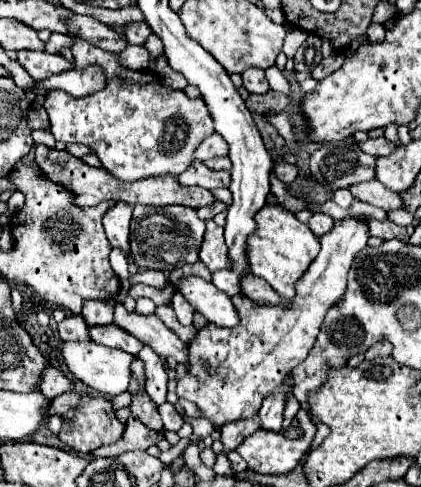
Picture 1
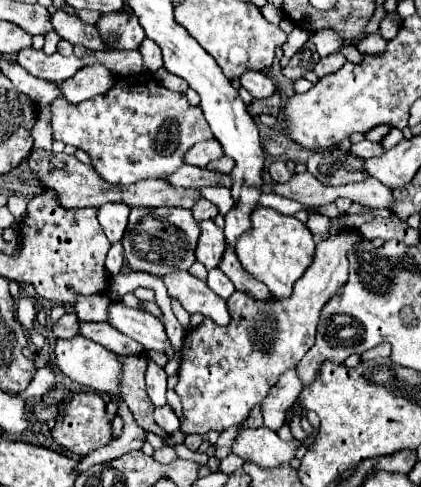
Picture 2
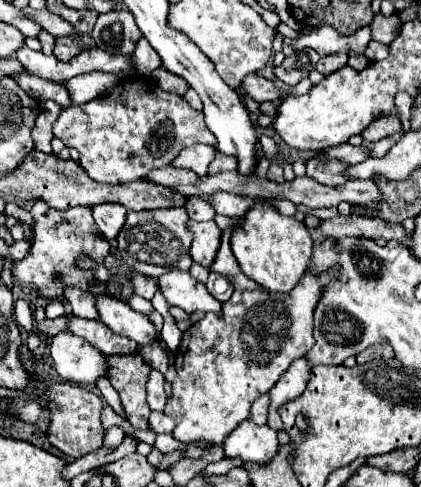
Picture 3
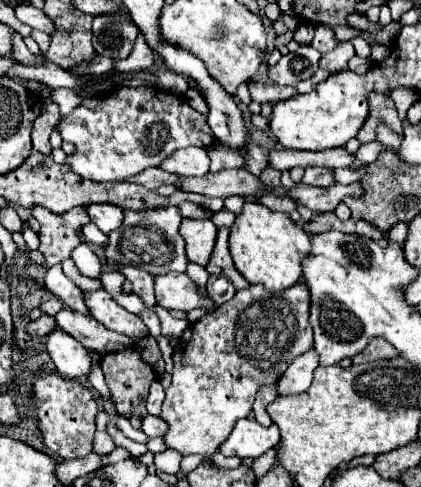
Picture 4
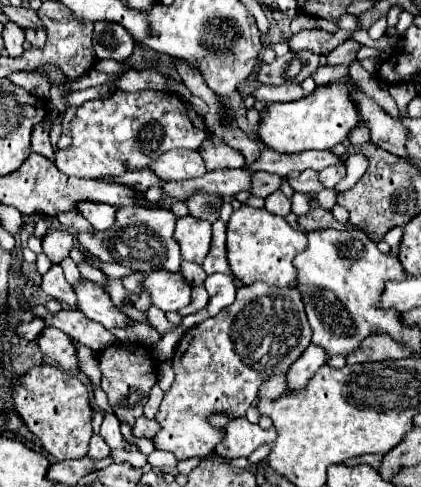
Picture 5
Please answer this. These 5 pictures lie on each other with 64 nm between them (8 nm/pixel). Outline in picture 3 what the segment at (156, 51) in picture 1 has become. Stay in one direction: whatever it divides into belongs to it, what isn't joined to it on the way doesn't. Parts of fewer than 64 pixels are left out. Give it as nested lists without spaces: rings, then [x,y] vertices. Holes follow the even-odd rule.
[[[144,38],[136,42],[136,50],[132,52],[130,62],[144,76],[150,76],[160,66],[160,58],[156,56],[156,50]]]

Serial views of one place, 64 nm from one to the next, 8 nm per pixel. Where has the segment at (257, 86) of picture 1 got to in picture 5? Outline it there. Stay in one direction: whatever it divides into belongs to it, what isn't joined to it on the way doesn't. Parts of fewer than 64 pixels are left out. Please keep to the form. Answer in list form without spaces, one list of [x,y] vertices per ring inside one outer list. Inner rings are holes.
[[[300,84],[296,86],[260,86],[254,92],[256,100],[264,100],[268,104],[272,102],[294,102],[304,96],[304,90]]]

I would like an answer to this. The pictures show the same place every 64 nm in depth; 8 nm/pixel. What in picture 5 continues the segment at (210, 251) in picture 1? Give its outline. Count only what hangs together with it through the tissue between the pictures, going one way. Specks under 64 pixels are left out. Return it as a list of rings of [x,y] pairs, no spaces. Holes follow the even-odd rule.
[[[184,216],[176,220],[174,238],[180,244],[182,260],[202,264],[204,256],[208,254],[210,236],[212,236],[212,228],[208,222],[192,220],[192,216]]]

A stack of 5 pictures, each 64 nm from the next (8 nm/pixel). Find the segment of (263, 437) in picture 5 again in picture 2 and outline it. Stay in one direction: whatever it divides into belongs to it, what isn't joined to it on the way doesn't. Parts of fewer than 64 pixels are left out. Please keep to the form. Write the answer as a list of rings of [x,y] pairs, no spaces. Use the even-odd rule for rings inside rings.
[[[266,426],[240,428],[232,444],[232,454],[240,456],[246,462],[254,462],[264,468],[274,468],[276,464],[290,464],[298,446],[302,446],[302,442],[284,442],[274,430]]]

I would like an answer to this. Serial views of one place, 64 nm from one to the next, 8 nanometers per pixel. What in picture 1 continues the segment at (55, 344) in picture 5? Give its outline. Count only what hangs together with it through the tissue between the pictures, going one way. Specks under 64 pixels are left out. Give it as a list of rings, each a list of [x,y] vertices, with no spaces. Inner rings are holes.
[[[76,340],[76,342],[64,342],[60,348],[60,354],[64,358],[64,364],[68,368],[68,372],[72,374],[72,378],[84,382],[86,386],[110,394],[110,396],[118,396],[122,392],[126,392],[128,388],[128,380],[130,380],[130,364],[134,360],[134,356],[128,356],[126,352],[120,352],[118,348],[106,348],[100,346],[92,340]]]

